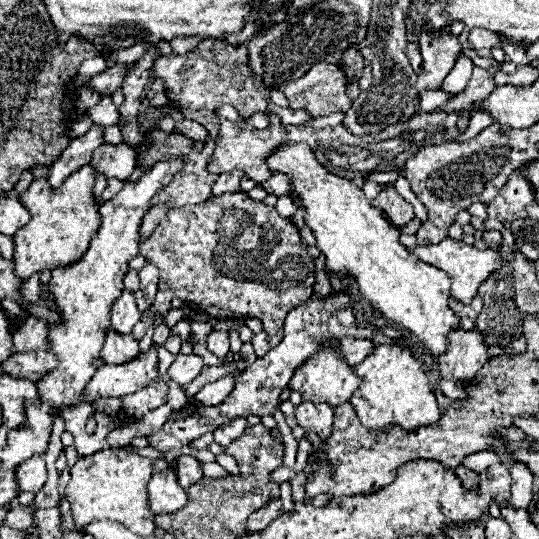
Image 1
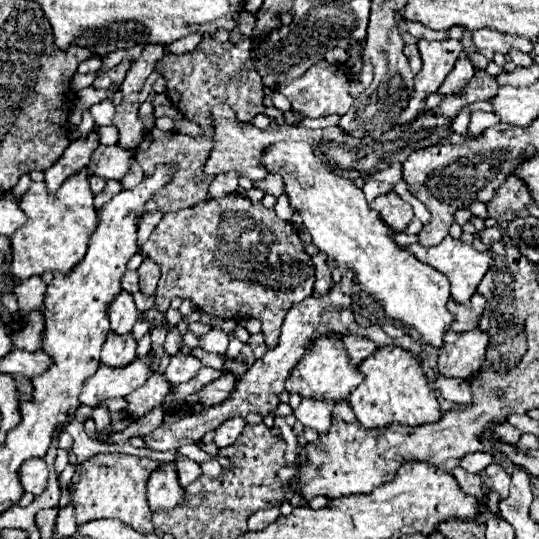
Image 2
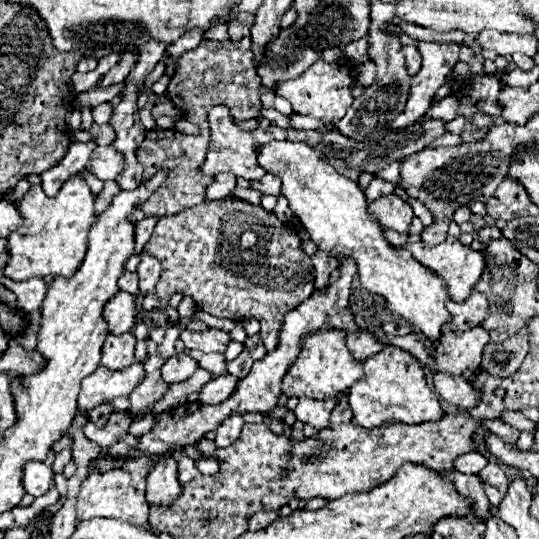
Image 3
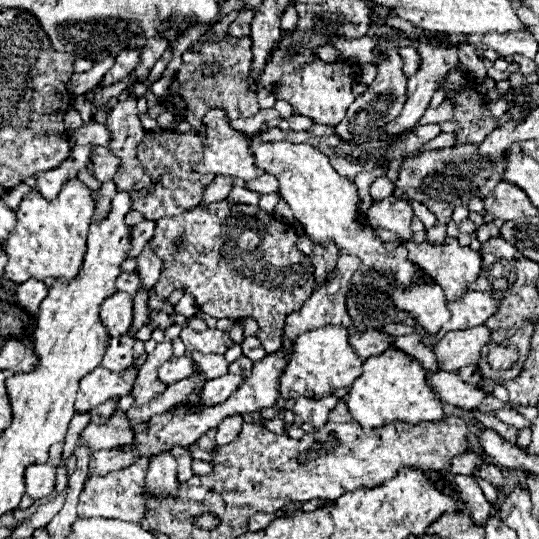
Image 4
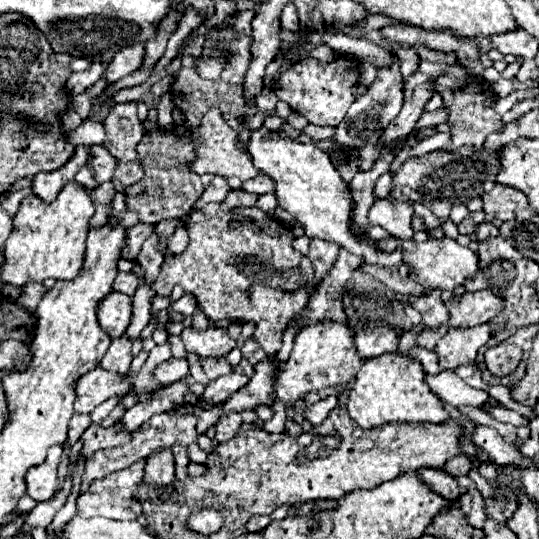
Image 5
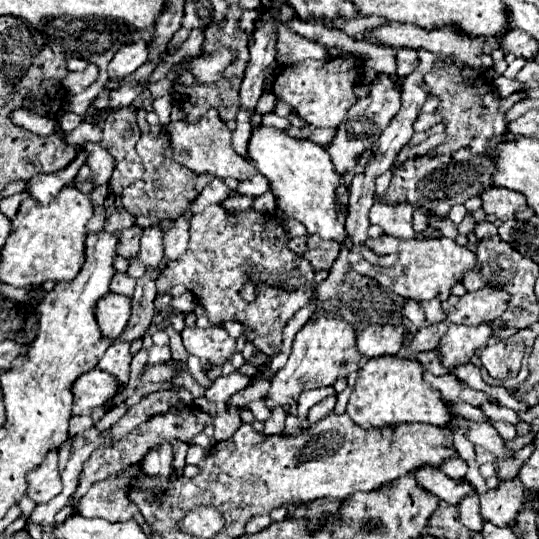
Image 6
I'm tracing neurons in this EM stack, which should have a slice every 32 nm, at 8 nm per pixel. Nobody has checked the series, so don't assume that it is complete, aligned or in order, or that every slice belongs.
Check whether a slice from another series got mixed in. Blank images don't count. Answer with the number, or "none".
none

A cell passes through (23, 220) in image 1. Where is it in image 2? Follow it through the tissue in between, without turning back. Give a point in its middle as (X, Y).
(7, 217)

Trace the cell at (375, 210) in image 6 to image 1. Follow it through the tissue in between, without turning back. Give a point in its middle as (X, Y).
(394, 206)

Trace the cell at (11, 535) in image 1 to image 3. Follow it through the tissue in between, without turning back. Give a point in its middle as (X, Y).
(16, 535)

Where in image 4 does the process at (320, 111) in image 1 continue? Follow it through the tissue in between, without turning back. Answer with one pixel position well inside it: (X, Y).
(324, 91)

